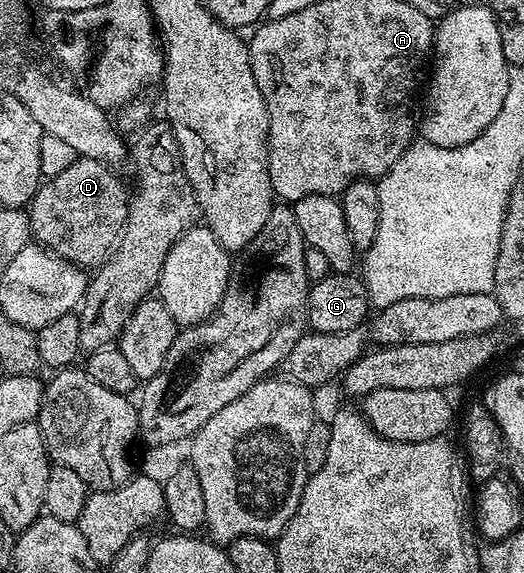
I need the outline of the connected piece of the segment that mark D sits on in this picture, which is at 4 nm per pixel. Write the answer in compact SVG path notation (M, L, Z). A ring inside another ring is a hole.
M77 156L66 171L47 178L26 209L32 237L45 250L77 267L99 266L118 239L128 214L129 190L112 173L100 161Z

